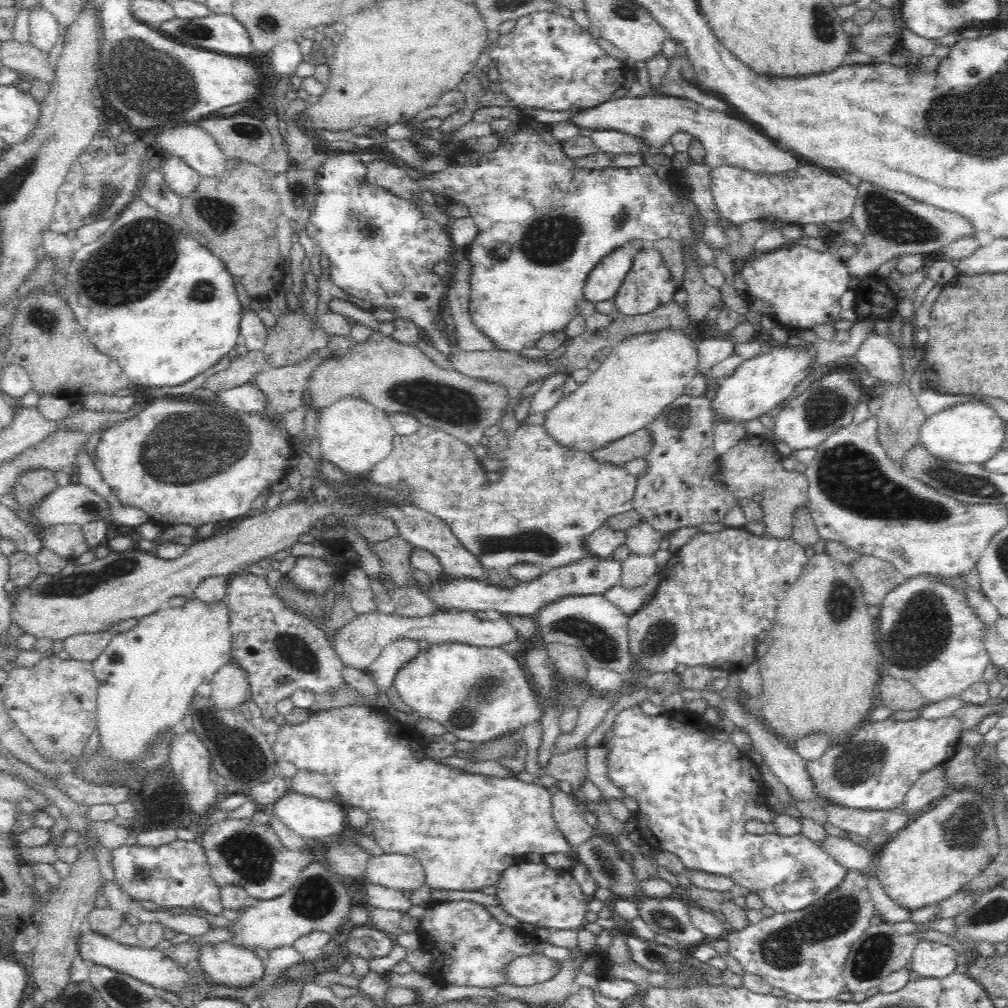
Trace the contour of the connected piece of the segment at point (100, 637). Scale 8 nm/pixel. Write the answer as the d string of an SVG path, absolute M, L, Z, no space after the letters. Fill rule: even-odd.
M95 632L77 634L64 639L63 650L70 655L70 659L93 663L106 650L114 635L120 632Z

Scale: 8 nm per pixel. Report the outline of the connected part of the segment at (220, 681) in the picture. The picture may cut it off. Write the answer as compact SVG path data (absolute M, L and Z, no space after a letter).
M232 662L225 664L213 674L207 681L205 690L219 711L239 710L251 696L246 673Z

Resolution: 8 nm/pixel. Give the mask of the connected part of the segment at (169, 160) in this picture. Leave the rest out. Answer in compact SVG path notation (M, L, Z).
M173 154L164 156L160 165L165 181L178 196L188 196L201 179L199 174L186 164L185 160Z

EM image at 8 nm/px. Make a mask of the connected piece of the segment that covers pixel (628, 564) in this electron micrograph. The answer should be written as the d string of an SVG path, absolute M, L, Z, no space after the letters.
M630 555L620 563L618 584L634 590L643 587L656 574L658 572L654 557Z

